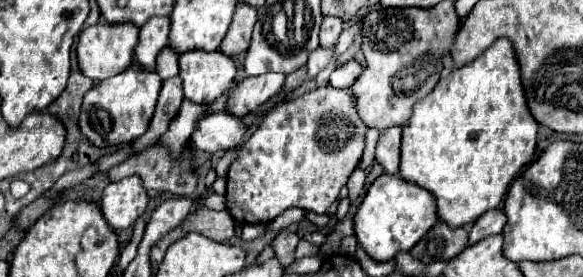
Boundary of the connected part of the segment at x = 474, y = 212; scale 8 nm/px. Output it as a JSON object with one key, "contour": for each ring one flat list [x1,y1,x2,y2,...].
{"contour":[[498,38,480,58,468,66,452,70,452,74,440,80,430,94,416,102,410,122,402,130,402,156,400,178,420,188,426,188,436,198,438,218,450,228,460,228,474,222,486,210,498,208,512,182,532,160,536,150,538,124,524,106,524,90,520,90,520,68,516,66,516,54,512,54,510,42]]}

